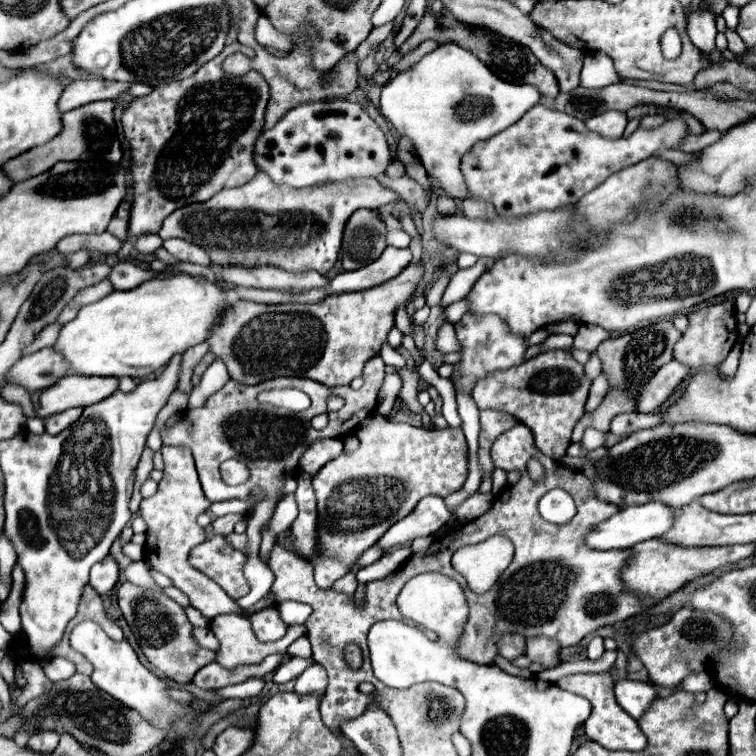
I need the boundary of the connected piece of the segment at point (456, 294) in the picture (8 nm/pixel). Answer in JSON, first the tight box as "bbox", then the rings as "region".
{"bbox":[440,259,486,309],"region":[[[478,259],[478,263],[476,263],[472,269],[462,269],[462,271],[458,271],[458,273],[452,277],[452,281],[448,283],[448,287],[446,287],[444,295],[442,295],[440,307],[444,309],[444,307],[448,307],[448,305],[454,303],[454,301],[464,299],[464,297],[470,293],[472,285],[478,281],[478,277],[482,275],[484,269],[486,269],[486,259]]]}

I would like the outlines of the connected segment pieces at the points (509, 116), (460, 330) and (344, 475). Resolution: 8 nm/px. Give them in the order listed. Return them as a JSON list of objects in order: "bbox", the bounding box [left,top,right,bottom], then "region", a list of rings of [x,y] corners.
[{"bbox":[380,45,540,199],"region":[[[440,45],[384,85],[380,113],[392,123],[398,137],[412,141],[426,173],[436,177],[450,197],[466,199],[470,193],[460,171],[464,153],[478,141],[514,125],[536,103],[540,103],[540,93],[534,85],[506,83],[470,51],[458,45]]]},{"bbox":[450,313,528,393],"region":[[[466,313],[456,325],[456,339],[460,343],[460,361],[454,363],[454,373],[450,377],[456,391],[472,393],[474,385],[488,377],[494,371],[504,371],[514,365],[524,363],[524,355],[528,349],[528,337],[516,335],[510,331],[508,323],[498,315],[480,315],[480,313]]]},{"bbox":[310,411,468,589],"region":[[[376,411],[358,425],[356,433],[360,439],[360,447],[352,453],[340,453],[312,477],[318,505],[318,549],[316,555],[310,557],[310,563],[314,565],[314,581],[320,589],[330,589],[336,579],[346,575],[354,561],[368,547],[372,547],[396,521],[406,517],[422,497],[446,497],[458,491],[468,477],[468,445],[462,429],[422,429],[408,423],[394,423]]]}]

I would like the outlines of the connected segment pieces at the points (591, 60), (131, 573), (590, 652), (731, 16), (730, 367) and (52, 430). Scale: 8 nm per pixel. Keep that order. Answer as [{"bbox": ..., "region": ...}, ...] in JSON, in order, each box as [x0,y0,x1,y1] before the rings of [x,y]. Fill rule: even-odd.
[{"bbox":[582,53,620,87],"region":[[[586,53],[582,69],[582,87],[602,87],[600,75],[606,75],[606,85],[616,83],[620,77],[614,69],[614,63],[604,53]]]},{"bbox":[124,560,157,587],"region":[[[143,560],[135,561],[124,569],[126,580],[144,587],[157,587],[150,575],[149,568]]]},{"bbox":[586,637,604,659],"region":[[[592,637],[592,641],[588,643],[588,647],[586,647],[586,655],[590,657],[590,659],[598,659],[602,653],[604,653],[604,645],[602,645],[602,637]]]},{"bbox":[722,6,740,30],"region":[[[727,6],[722,13],[725,19],[726,26],[732,30],[735,30],[739,21],[740,8],[734,6]],[[725,13],[725,15],[724,15]]]},{"bbox":[718,343,740,377],"region":[[[740,343],[734,345],[730,355],[722,361],[722,365],[718,365],[718,369],[726,373],[726,377],[732,377],[732,373],[736,373],[736,367],[738,367],[738,357],[740,357]]]},{"bbox":[44,407,82,435],"region":[[[78,407],[78,409],[68,409],[68,411],[64,411],[64,413],[56,413],[56,415],[52,415],[52,417],[46,417],[46,419],[44,419],[46,431],[48,431],[50,435],[56,435],[56,433],[64,431],[68,425],[72,425],[72,423],[80,417],[80,413],[82,413],[82,409]]]}]

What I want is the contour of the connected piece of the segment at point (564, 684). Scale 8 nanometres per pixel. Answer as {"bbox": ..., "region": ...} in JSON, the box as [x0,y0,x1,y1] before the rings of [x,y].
{"bbox":[558,671,646,751],"region":[[[602,671],[602,673],[584,673],[584,675],[566,675],[558,681],[558,687],[560,689],[566,689],[566,691],[572,691],[580,697],[586,697],[592,705],[592,715],[586,719],[584,727],[586,727],[586,737],[600,743],[602,747],[606,749],[612,749],[612,751],[640,751],[646,747],[646,737],[644,733],[640,731],[638,723],[626,713],[622,711],[622,707],[616,703],[614,699],[614,679],[612,679],[612,673],[610,671]]]}

